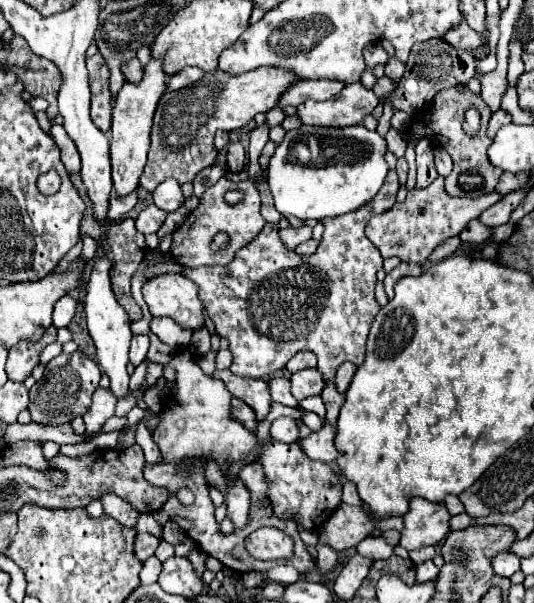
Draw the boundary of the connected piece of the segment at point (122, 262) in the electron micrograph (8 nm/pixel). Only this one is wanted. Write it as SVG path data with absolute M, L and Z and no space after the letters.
M87 210L85 218L81 222L81 232L89 234L93 240L97 240L101 252L107 258L111 258L111 284L113 284L115 298L125 308L125 312L129 314L131 322L141 320L141 308L139 308L139 304L131 296L131 276L135 274L135 270L139 268L139 264L141 264L141 260L145 256L145 236L135 230L135 220L133 218L125 218L123 222L99 222Z

